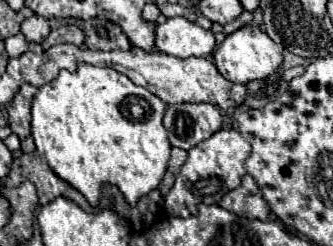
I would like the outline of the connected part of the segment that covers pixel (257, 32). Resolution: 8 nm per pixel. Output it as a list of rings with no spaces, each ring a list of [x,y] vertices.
[[[242,26],[236,32],[228,34],[226,40],[216,46],[212,60],[218,68],[218,72],[226,80],[246,84],[246,82],[260,80],[260,78],[266,78],[272,72],[276,72],[282,64],[282,48],[276,42],[272,42],[272,38],[266,32],[262,32],[258,26]]]

